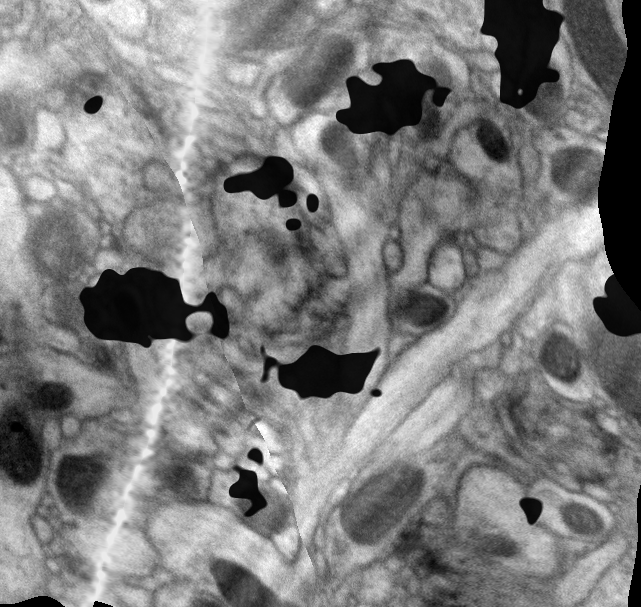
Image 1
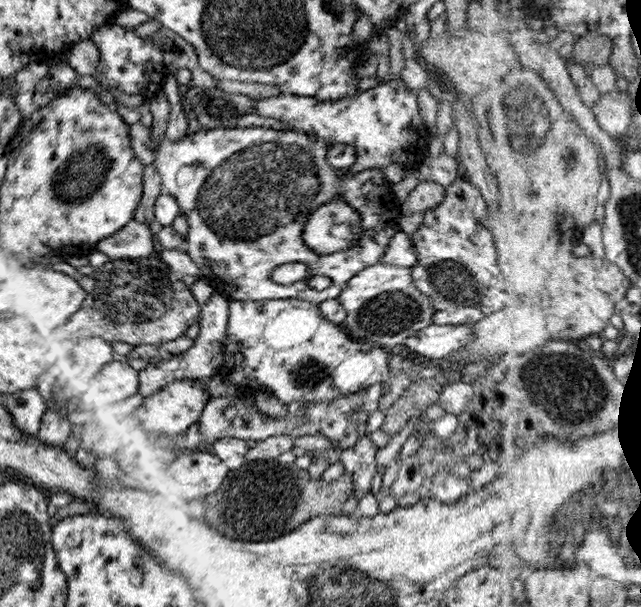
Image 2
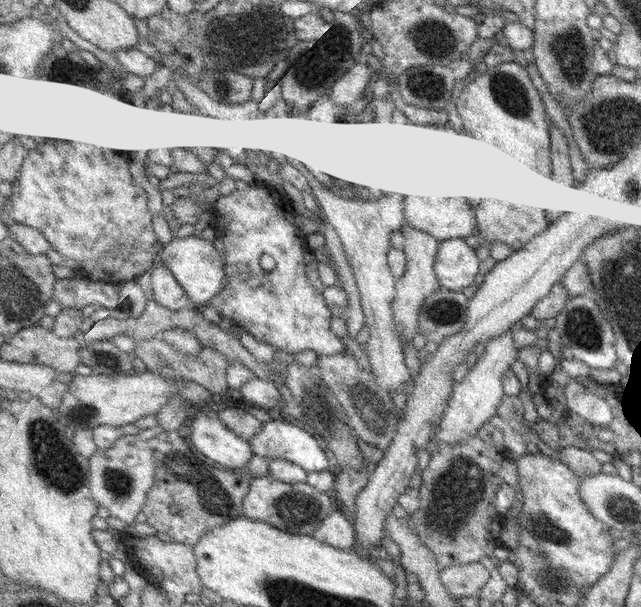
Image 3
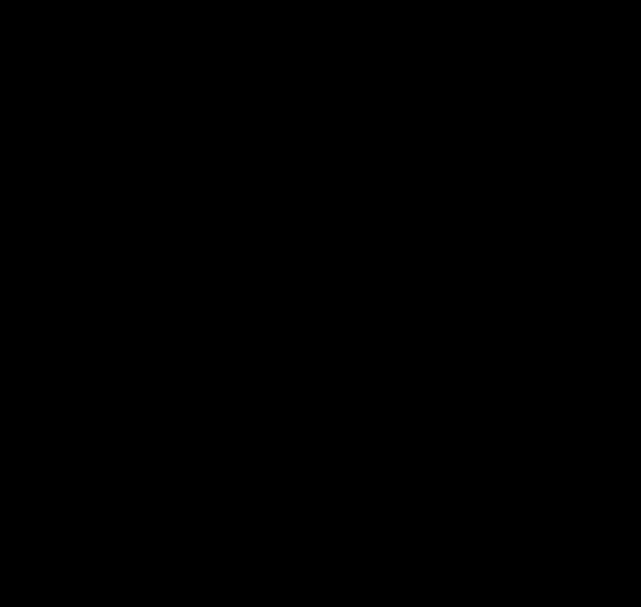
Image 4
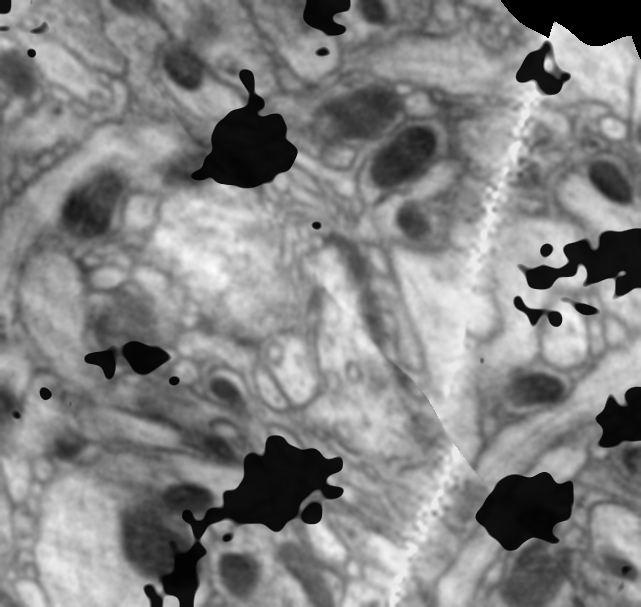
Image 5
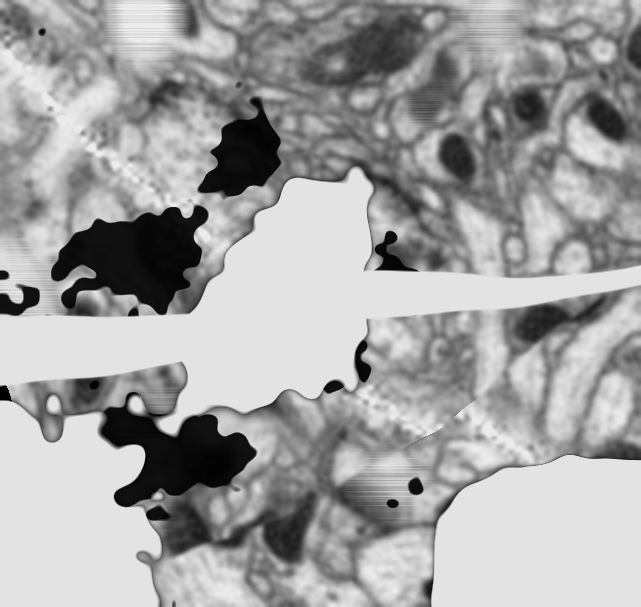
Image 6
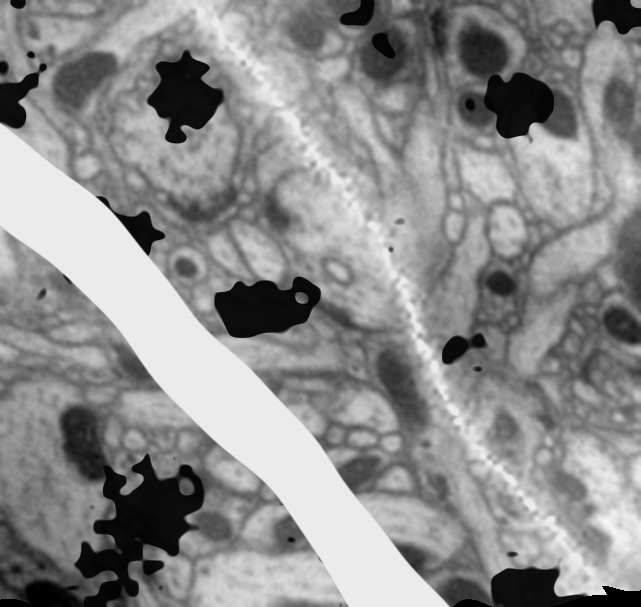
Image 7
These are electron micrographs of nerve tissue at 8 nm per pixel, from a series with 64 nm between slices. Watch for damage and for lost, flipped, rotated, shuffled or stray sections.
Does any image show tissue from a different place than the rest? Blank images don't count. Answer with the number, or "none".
2

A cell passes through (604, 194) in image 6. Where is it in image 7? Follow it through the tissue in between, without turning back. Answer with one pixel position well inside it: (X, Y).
(484, 176)

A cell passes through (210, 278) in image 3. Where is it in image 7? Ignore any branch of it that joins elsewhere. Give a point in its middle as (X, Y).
(261, 251)

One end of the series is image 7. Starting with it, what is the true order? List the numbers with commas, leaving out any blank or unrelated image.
7, 3, 5, 1, 6

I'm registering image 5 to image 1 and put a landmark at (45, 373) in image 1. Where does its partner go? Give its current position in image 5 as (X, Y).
(162, 476)

